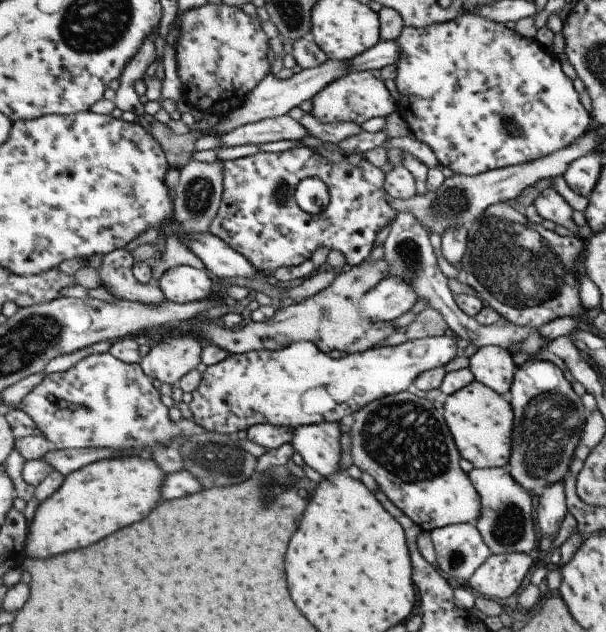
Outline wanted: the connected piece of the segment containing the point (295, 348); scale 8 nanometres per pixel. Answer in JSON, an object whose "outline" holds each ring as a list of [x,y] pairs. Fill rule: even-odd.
{"outline":[[[444,334],[433,338],[420,338],[417,340],[408,340],[402,344],[395,346],[374,346],[368,348],[363,352],[346,354],[345,357],[339,359],[332,359],[325,353],[322,353],[313,343],[310,342],[294,342],[289,343],[286,347],[278,350],[258,350],[249,351],[241,354],[230,354],[224,361],[217,363],[213,366],[207,366],[207,370],[203,373],[203,380],[200,387],[193,391],[192,401],[189,404],[190,411],[192,413],[192,419],[202,426],[207,431],[217,431],[220,433],[234,433],[237,431],[246,430],[249,426],[254,424],[274,424],[275,426],[284,426],[289,428],[295,428],[296,426],[303,426],[308,424],[317,424],[322,422],[342,422],[348,420],[351,414],[358,411],[361,407],[364,407],[371,401],[392,395],[398,392],[403,392],[410,383],[413,383],[413,379],[423,371],[439,368],[440,366],[446,365],[456,354],[459,356],[463,355],[463,350],[459,350],[455,346],[455,341],[446,337]]]}

